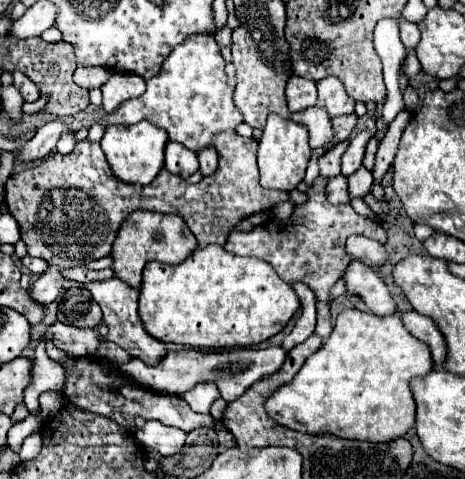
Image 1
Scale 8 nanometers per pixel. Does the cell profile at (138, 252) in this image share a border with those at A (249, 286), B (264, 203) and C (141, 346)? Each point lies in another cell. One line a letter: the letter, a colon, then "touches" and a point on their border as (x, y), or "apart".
A: touches (164, 263)
B: touches (163, 214)
C: touches (126, 283)

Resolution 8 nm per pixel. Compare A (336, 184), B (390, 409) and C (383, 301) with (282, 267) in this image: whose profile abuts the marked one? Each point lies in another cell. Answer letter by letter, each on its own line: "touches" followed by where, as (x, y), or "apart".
A: touches (328, 200)
B: touches (331, 329)
C: touches (346, 268)

